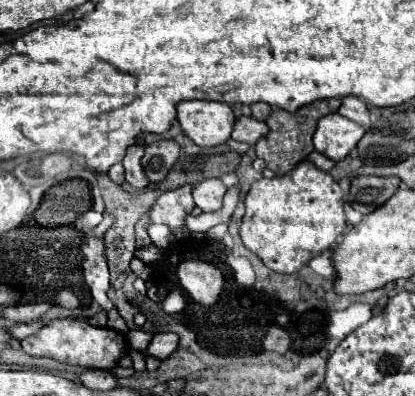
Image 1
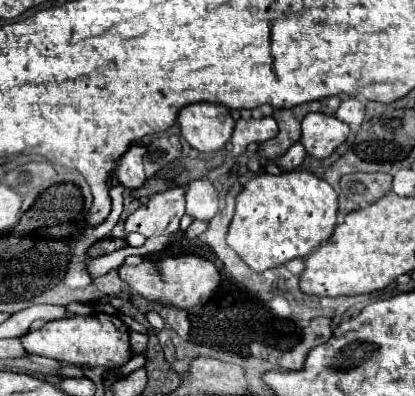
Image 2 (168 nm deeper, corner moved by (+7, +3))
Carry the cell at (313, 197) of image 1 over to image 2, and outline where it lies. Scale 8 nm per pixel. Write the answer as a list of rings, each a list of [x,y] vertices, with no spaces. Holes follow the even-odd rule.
[[[291,170],[279,176],[257,174],[237,194],[237,208],[227,232],[227,244],[255,272],[281,266],[293,258],[305,258],[329,234],[337,222],[337,194],[309,170]]]

